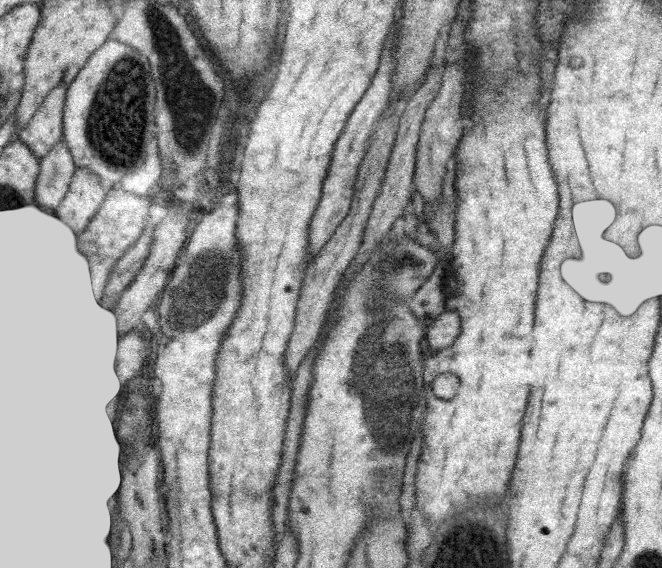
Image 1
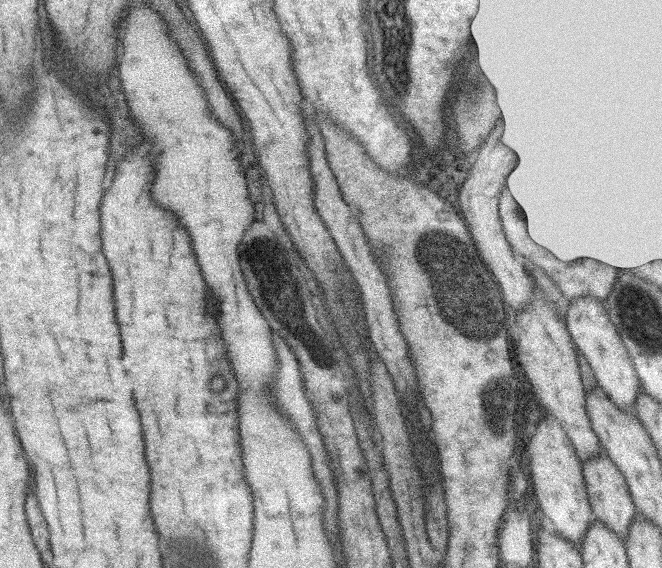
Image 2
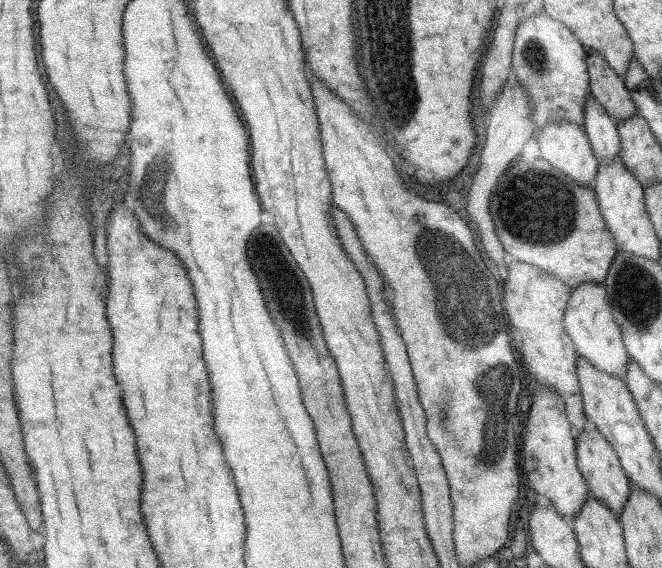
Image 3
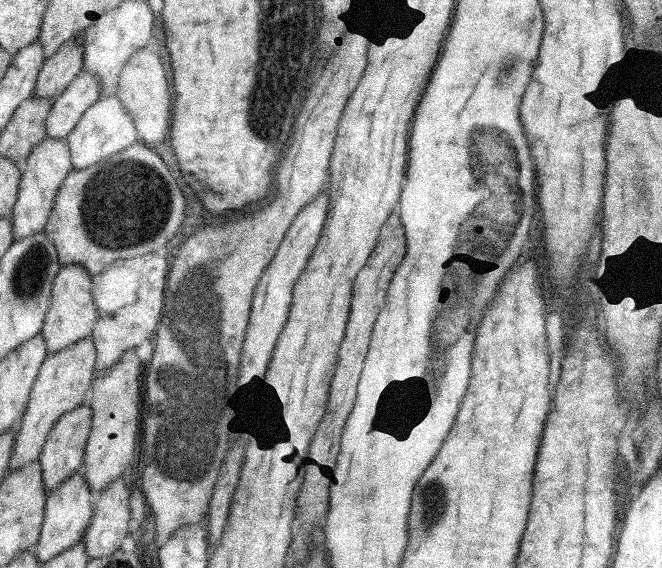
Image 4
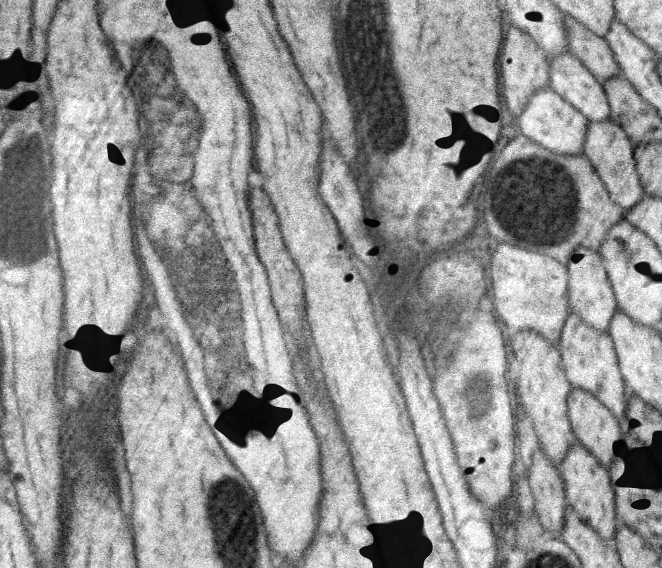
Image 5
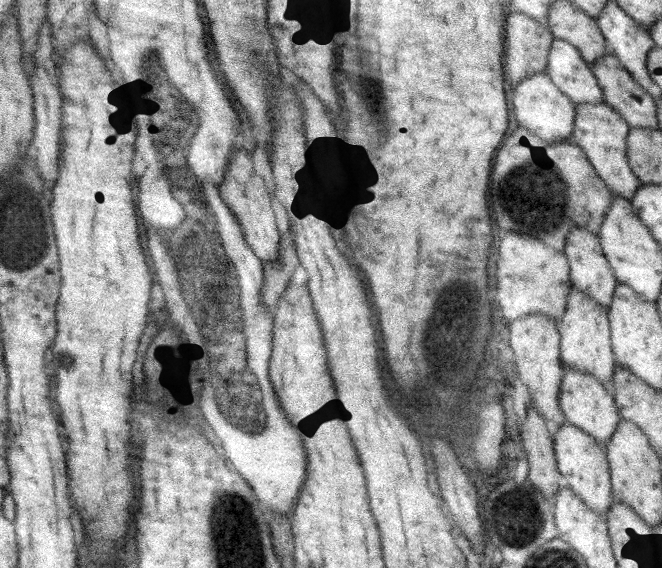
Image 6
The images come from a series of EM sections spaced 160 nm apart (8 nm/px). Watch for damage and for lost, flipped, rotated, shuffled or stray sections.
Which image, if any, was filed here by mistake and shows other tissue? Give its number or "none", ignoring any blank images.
none

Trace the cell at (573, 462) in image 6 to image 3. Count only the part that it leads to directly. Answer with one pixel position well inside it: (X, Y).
(601, 541)

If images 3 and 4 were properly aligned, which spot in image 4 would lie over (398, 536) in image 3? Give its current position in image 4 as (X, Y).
(263, 536)

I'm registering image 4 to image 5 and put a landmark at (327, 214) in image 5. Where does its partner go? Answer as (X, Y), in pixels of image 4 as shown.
(334, 214)

